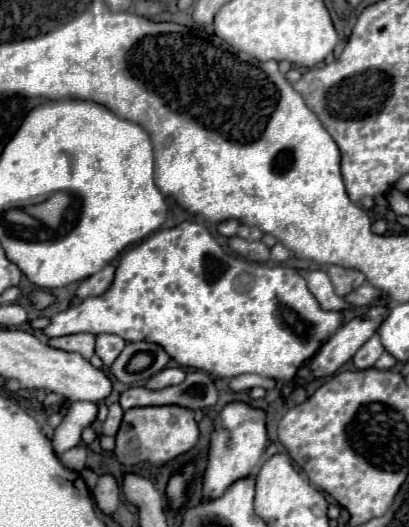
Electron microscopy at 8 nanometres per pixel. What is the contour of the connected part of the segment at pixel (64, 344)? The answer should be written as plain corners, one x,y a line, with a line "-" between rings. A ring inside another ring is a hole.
71,334
61,338
49,338
49,344
59,350
77,352
89,360
95,354
95,338
95,334

